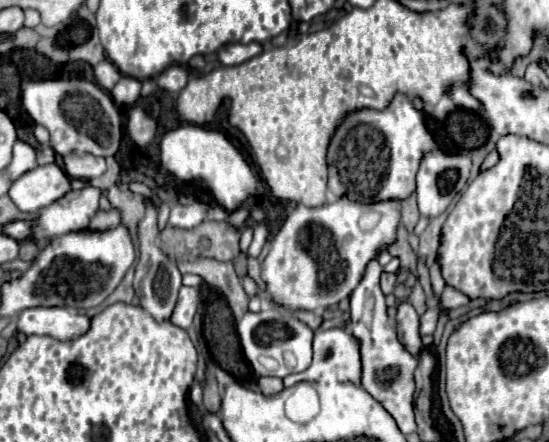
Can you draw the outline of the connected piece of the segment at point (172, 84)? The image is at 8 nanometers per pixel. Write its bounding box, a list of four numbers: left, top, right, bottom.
[158,66,188,94]

